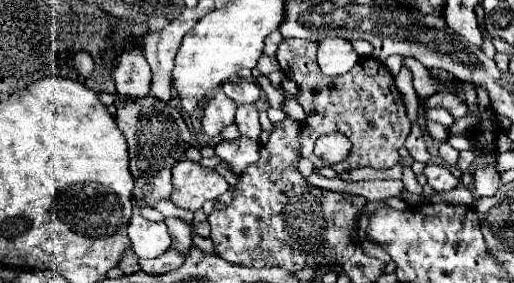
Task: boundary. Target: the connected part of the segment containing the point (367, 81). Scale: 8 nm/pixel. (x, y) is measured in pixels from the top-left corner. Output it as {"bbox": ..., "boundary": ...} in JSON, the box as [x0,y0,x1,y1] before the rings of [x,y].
{"bbox":[277,39,411,173],"boundary":[[[283,39],[277,47],[277,61],[283,73],[289,79],[297,81],[297,85],[303,91],[297,97],[297,101],[303,105],[307,113],[305,125],[299,137],[301,155],[319,165],[321,161],[313,155],[313,145],[317,137],[321,137],[323,133],[341,131],[351,139],[353,151],[345,163],[333,165],[337,173],[349,171],[355,167],[389,169],[397,165],[399,149],[403,147],[411,131],[411,123],[407,119],[403,99],[395,87],[395,81],[389,69],[373,57],[363,57],[357,63],[357,69],[351,69],[347,75],[327,77],[317,67],[315,53],[317,53],[317,43],[307,39]]]}

